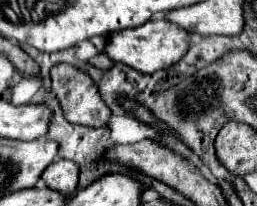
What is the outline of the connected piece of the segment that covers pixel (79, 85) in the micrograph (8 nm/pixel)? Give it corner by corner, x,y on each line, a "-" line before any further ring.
60,63
52,67
52,93
58,97
64,117
74,125
84,127
106,127
110,109
94,89
92,79
74,69
72,65

